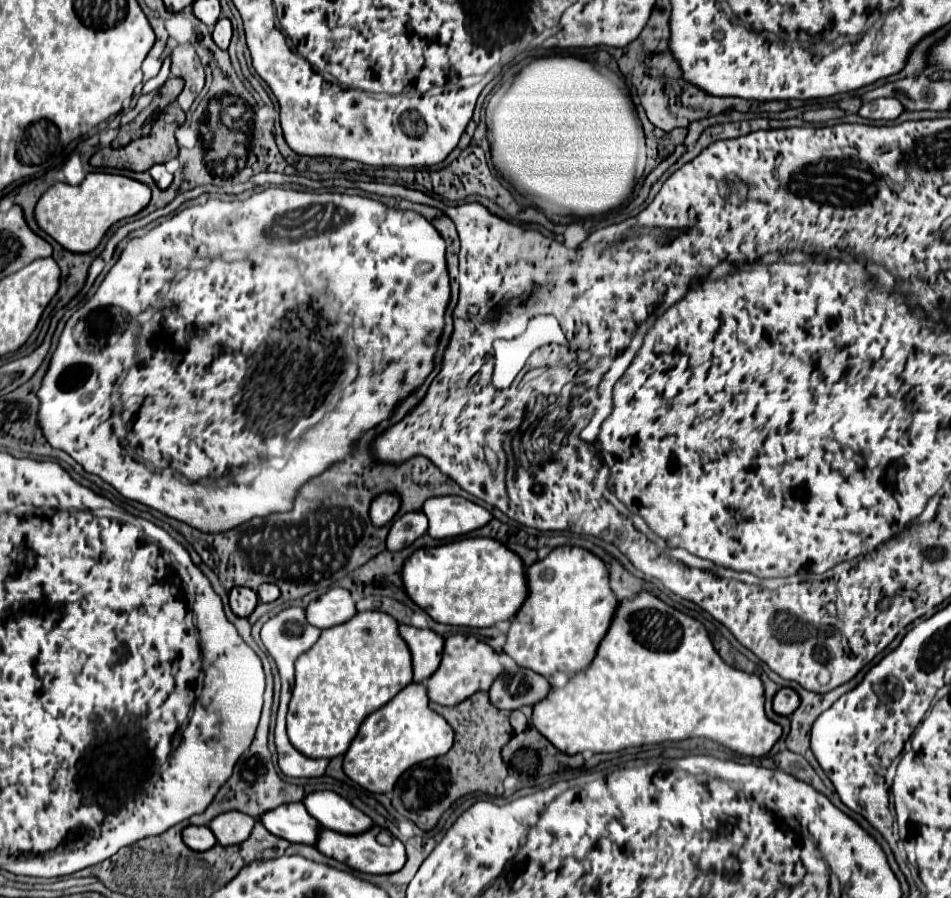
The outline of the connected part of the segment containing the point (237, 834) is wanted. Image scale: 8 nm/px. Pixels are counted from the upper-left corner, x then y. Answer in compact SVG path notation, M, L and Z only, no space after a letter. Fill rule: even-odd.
M230 810L230 812L222 812L220 816L216 816L208 828L214 832L218 844L222 846L230 846L230 844L238 844L242 840L246 840L254 828L256 820L244 812L238 810Z

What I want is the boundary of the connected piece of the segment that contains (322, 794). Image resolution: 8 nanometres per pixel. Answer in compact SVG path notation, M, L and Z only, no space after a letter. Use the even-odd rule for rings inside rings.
M332 790L310 792L302 800L302 804L306 806L308 814L318 820L320 826L340 834L360 834L374 824L364 812L354 808L350 802L346 802L340 794Z

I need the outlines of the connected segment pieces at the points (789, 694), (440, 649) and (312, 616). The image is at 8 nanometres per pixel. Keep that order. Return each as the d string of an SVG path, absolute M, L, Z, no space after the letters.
M780 688L772 702L774 712L778 712L782 716L790 716L798 706L800 706L800 698L792 688Z
M400 626L400 636L406 640L412 652L412 666L414 666L414 680L426 682L430 674L438 670L444 654L444 638L434 630L420 630L414 626Z
M332 588L306 608L306 618L316 628L330 628L348 622L358 614L356 602L346 588Z

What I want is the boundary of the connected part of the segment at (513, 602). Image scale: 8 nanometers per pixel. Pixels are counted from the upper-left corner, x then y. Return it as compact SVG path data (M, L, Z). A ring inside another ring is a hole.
M462 538L442 546L420 548L406 560L402 578L408 596L424 612L428 612L436 622L452 626L468 626L468 628L494 626L496 622L514 618L528 598L528 578L524 572L522 558L494 538Z

